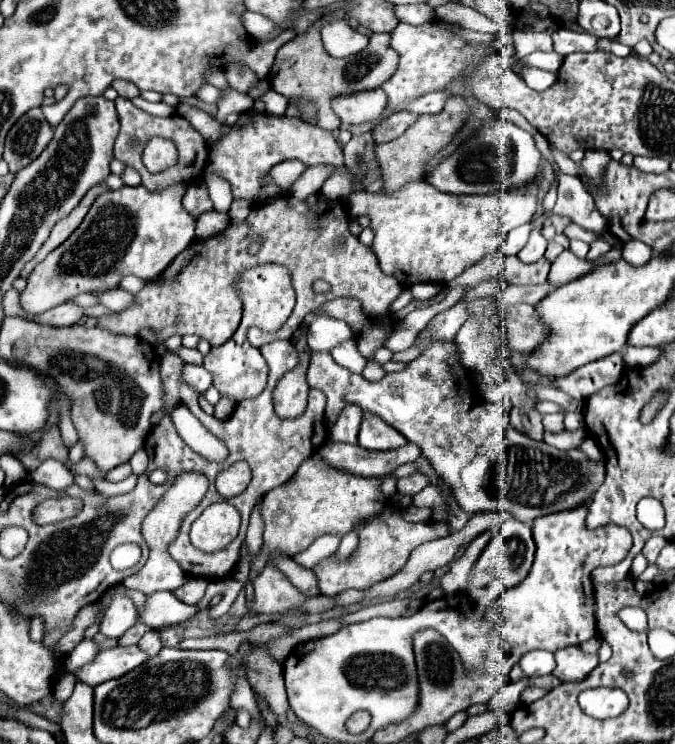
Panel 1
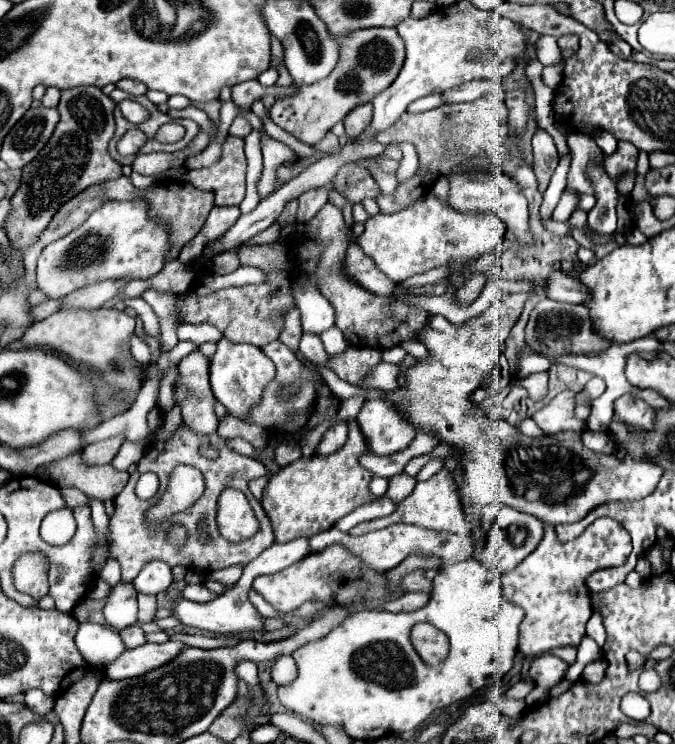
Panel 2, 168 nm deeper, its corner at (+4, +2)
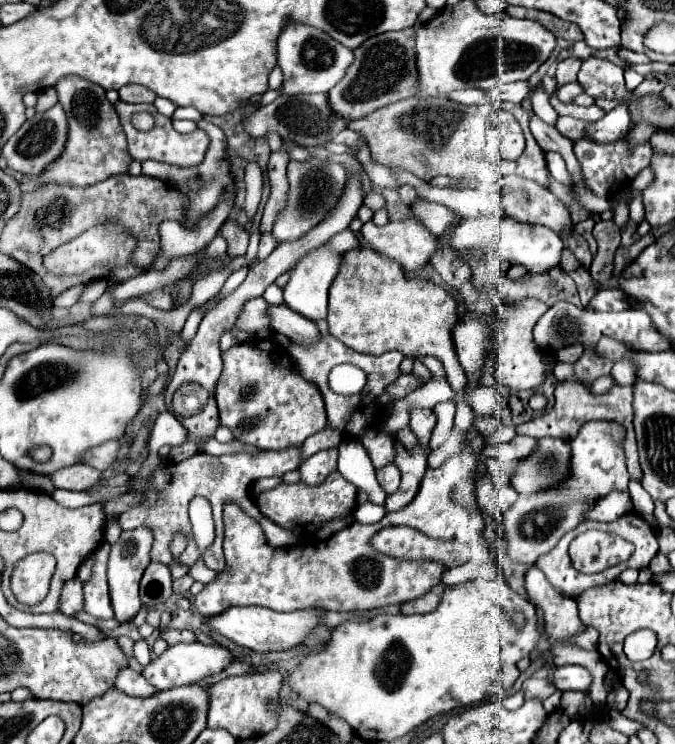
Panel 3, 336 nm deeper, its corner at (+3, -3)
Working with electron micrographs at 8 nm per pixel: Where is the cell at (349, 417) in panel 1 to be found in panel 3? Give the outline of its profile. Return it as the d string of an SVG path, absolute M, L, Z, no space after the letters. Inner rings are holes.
M335 447L311 455L299 467L301 481L307 483L307 485L319 485L329 473L333 473L337 469L337 457L339 457L339 451Z

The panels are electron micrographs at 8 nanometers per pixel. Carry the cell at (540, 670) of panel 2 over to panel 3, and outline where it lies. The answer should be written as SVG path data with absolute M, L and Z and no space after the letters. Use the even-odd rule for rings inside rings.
M563 665L563 667L557 667L553 673L553 685L561 693L571 691L571 689L587 691L589 683L591 683L591 677L587 669L579 665Z

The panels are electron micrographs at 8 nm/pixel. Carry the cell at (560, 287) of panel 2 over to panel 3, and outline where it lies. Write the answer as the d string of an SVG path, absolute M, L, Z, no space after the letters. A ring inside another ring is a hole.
M609 289L597 291L591 299L591 307L595 311L625 311L629 309L629 301L619 289Z

